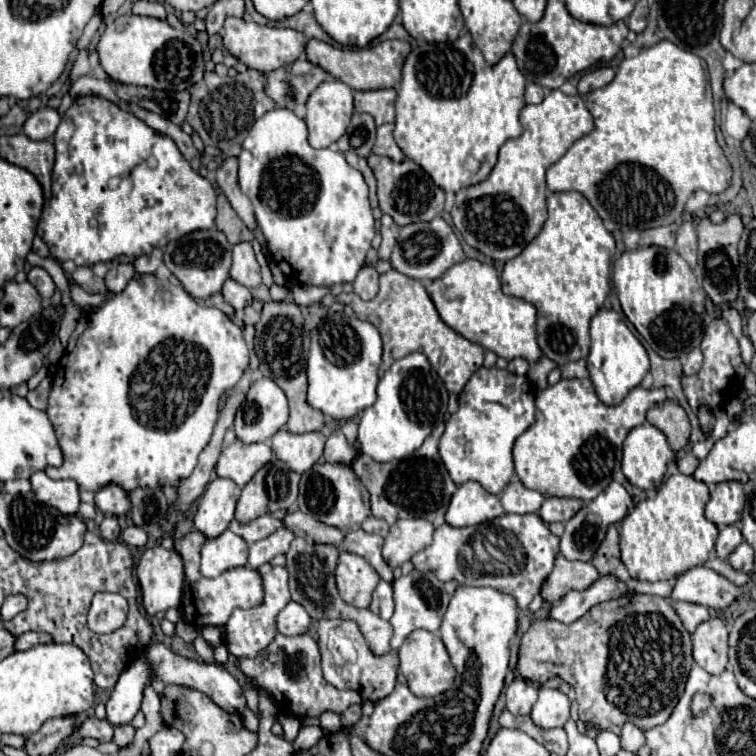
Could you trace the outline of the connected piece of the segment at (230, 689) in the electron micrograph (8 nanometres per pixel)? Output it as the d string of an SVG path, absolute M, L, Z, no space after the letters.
M150 642L145 656L152 666L152 672L154 672L156 680L160 680L164 684L176 684L176 686L186 686L186 688L200 690L206 696L210 696L210 700L214 700L226 712L242 712L246 708L246 700L244 700L242 688L238 686L236 678L230 672L226 672L222 666L204 664L204 662L198 664L198 662L194 662L190 658L174 654L172 648L166 646L164 642Z

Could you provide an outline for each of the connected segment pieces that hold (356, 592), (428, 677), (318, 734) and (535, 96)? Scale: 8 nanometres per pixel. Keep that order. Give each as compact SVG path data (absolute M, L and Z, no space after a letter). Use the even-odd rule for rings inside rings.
M340 552L340 562L336 568L336 584L342 600L356 608L368 608L372 592L378 586L380 576L374 568L356 554Z
M414 630L400 646L398 654L400 654L400 670L408 680L408 688L416 696L438 696L452 686L456 672L454 672L454 666L450 664L448 652L438 634L432 634L426 630Z
M302 726L300 732L298 732L298 738L296 738L296 742L294 742L294 748L296 748L296 750L308 750L308 748L312 748L322 736L324 736L324 732L322 732L320 726Z
M528 84L526 86L526 104L538 104L544 98L546 90L540 84Z

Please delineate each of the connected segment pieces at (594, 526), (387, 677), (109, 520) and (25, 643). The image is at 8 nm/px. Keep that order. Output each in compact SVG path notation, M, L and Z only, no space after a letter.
M610 482L608 488L604 488L596 500L592 500L588 506L581 509L574 518L568 520L566 524L566 530L562 536L560 536L560 552L566 560L584 560L584 562L590 562L590 558L594 556L596 548L600 546L604 534L606 534L606 528L614 522L620 522L628 510L632 506L632 498L630 494L626 492L626 488L620 484L620 482Z
M320 620L316 630L318 630L318 644L322 654L322 672L332 686L336 686L338 690L344 690L344 688L356 690L364 700L370 700L370 702L382 700L394 690L396 670L398 670L396 652L376 656L368 648L362 632L352 620Z
M106 516L100 524L100 534L104 540L118 540L120 538L120 524L114 516Z
M26 632L16 638L16 650L28 650L36 644L52 644L52 636L46 632Z

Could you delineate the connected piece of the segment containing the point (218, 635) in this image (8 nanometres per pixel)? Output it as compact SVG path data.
M204 626L202 630L200 630L201 636L206 640L206 636L208 636L208 644L210 646L218 646L218 644L222 644L224 642L224 628L218 628L218 626Z

